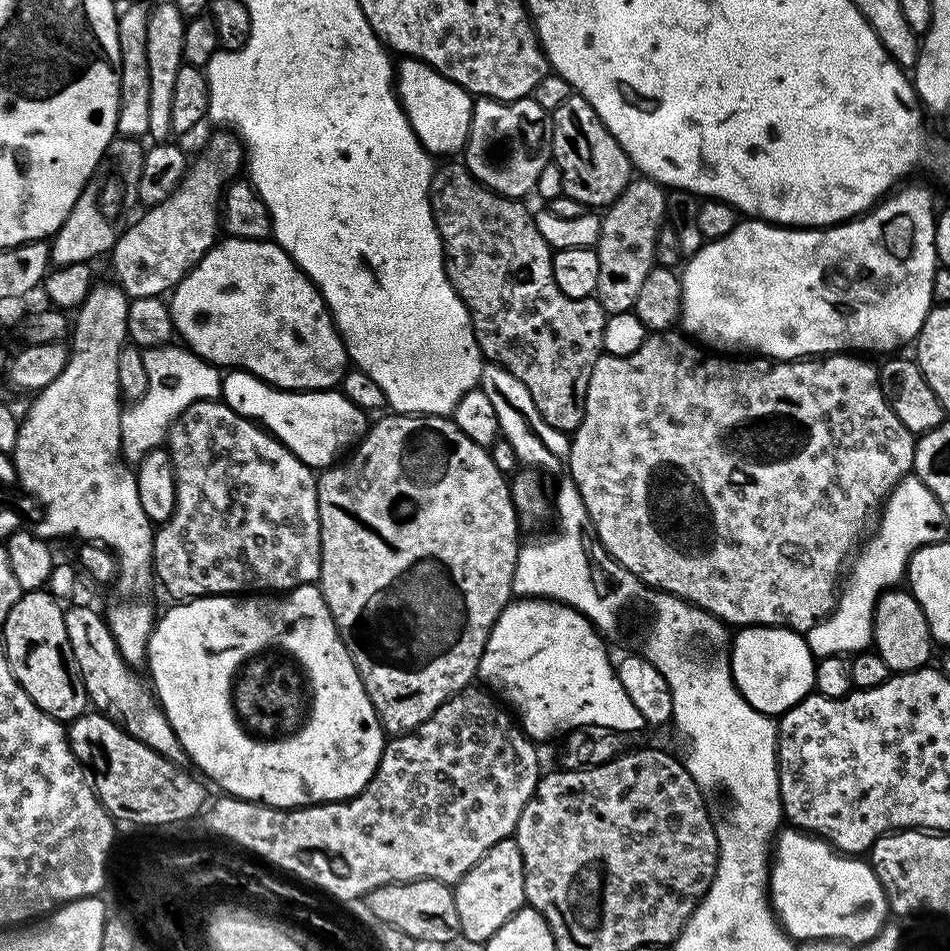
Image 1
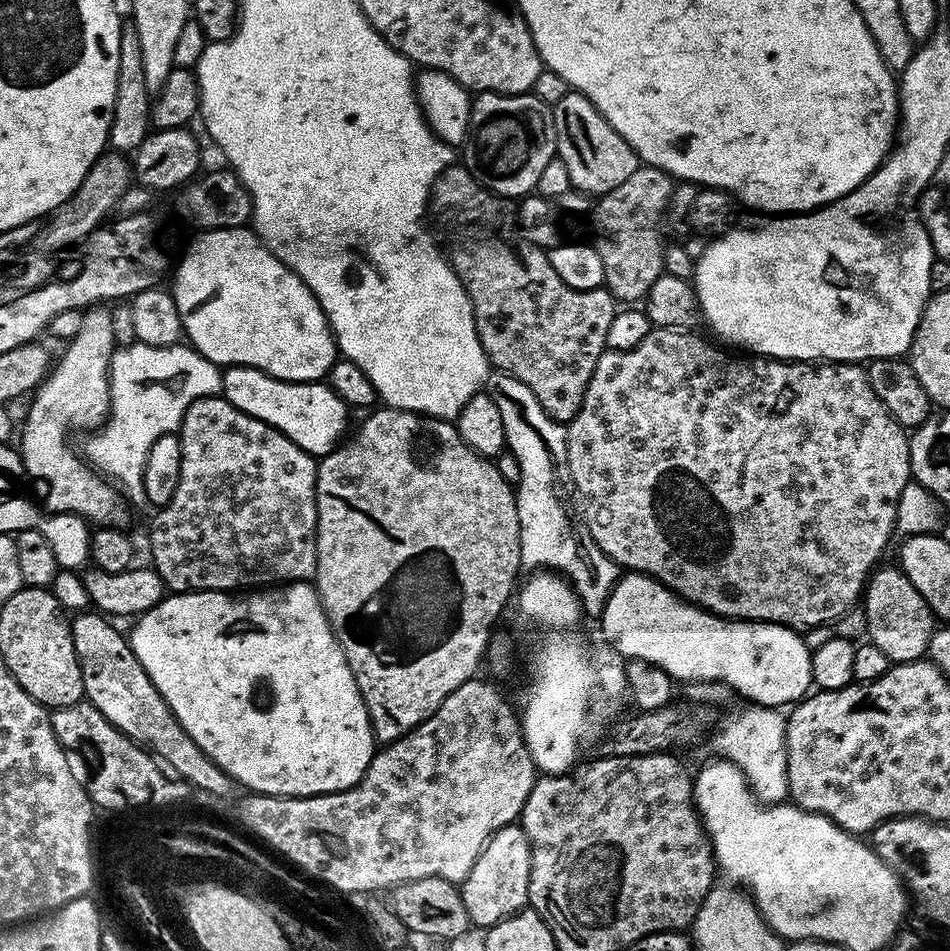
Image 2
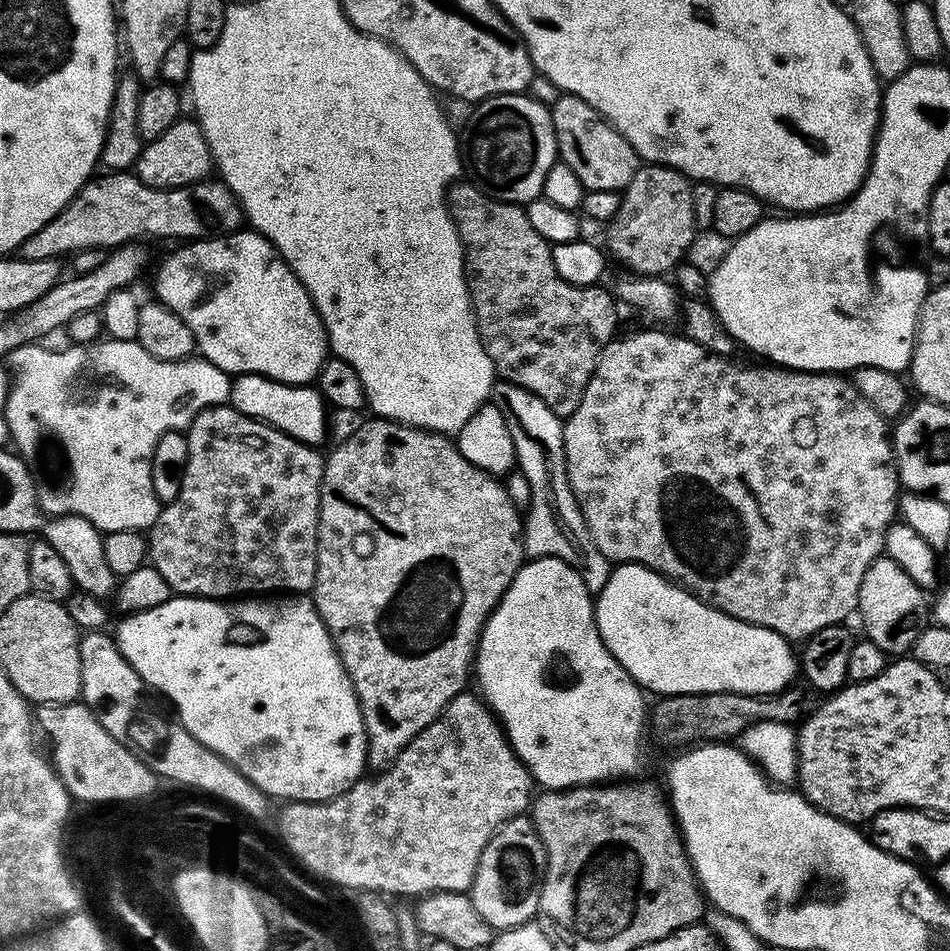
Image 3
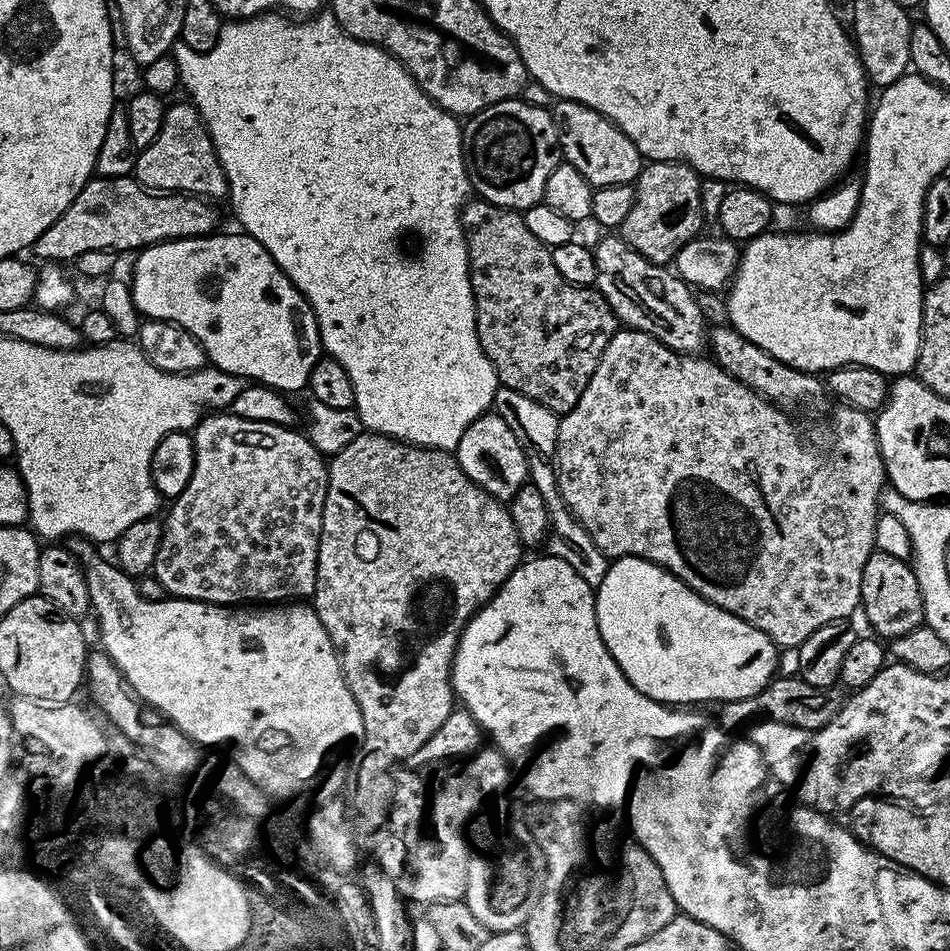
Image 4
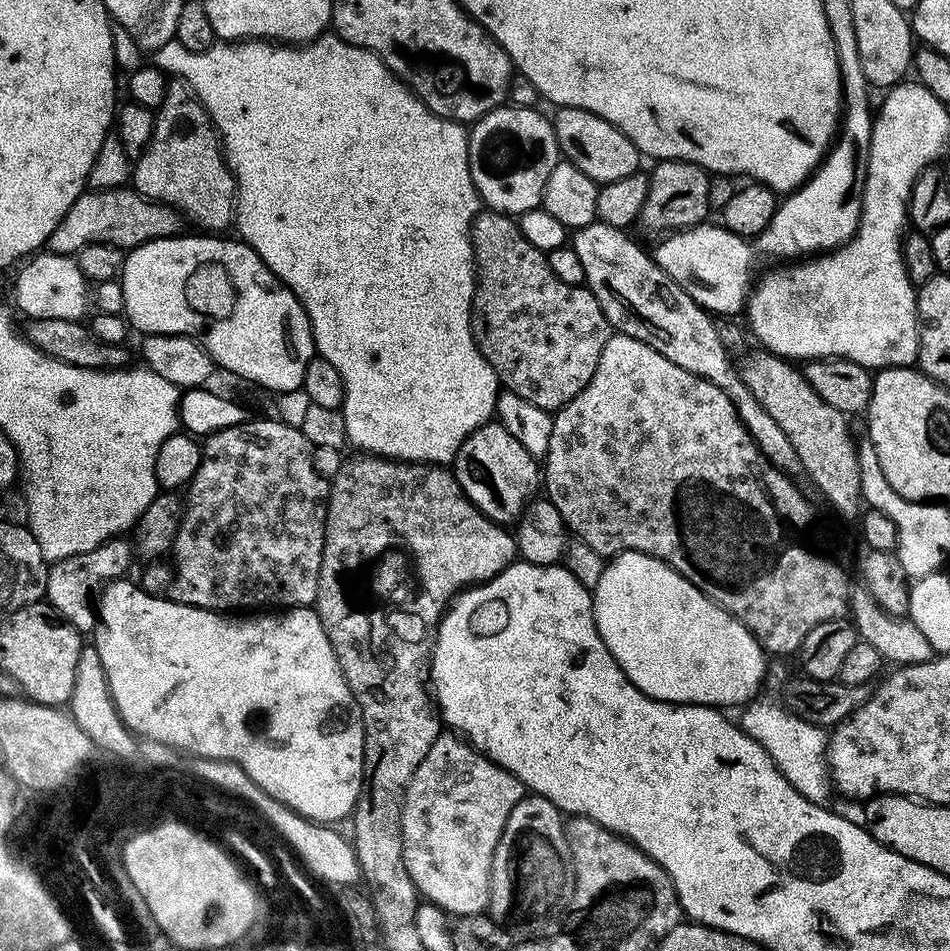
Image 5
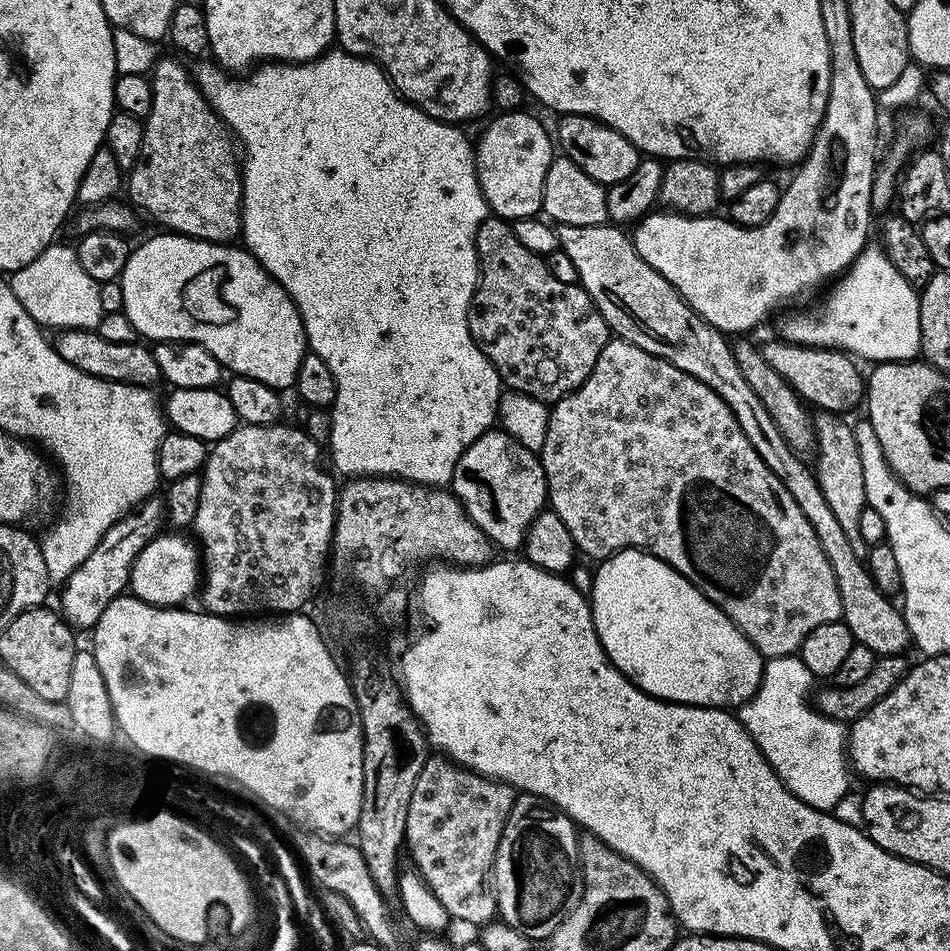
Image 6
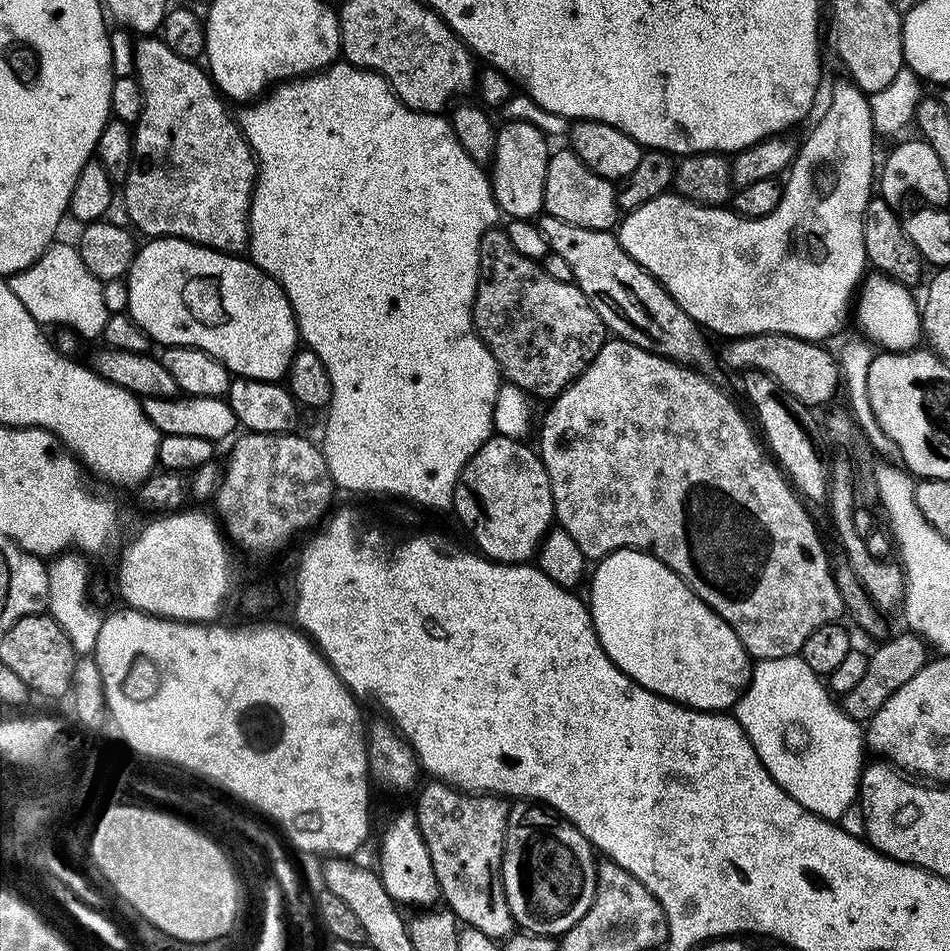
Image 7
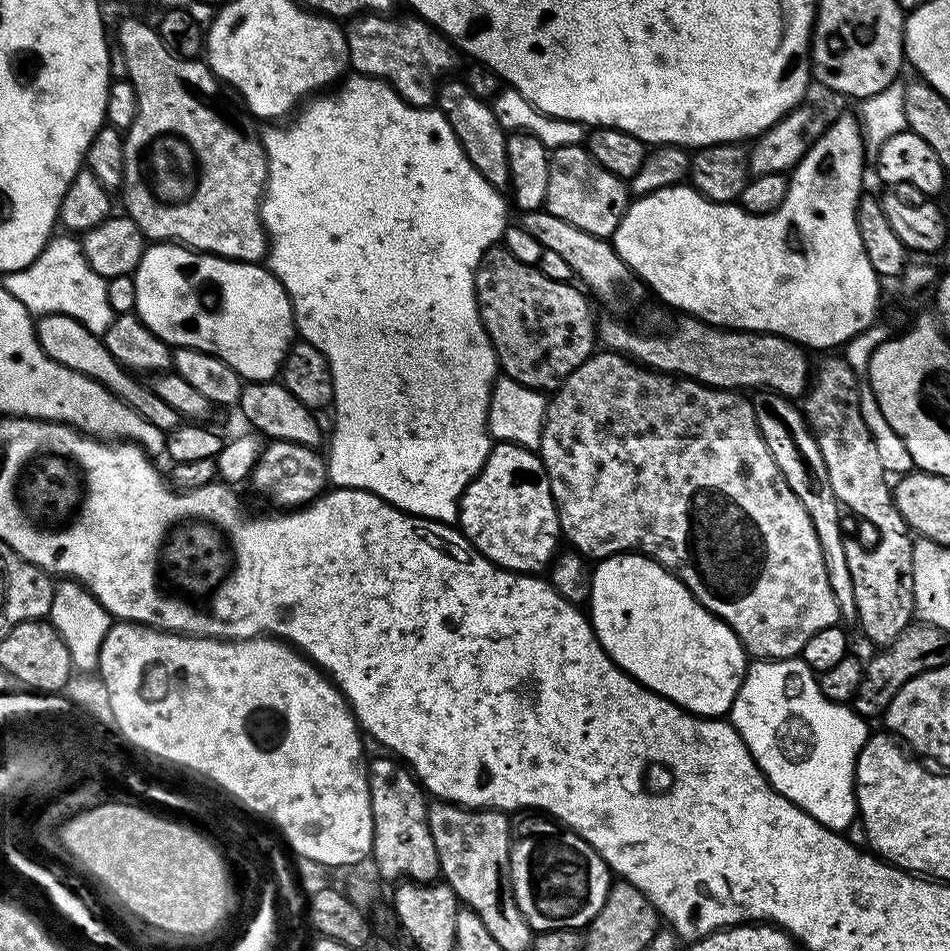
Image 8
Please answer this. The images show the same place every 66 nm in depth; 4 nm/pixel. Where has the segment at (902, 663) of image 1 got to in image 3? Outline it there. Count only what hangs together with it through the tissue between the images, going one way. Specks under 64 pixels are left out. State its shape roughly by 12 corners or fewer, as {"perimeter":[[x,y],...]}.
{"perimeter":[[886,554],[862,574],[863,635],[907,653],[930,624],[925,589]]}

